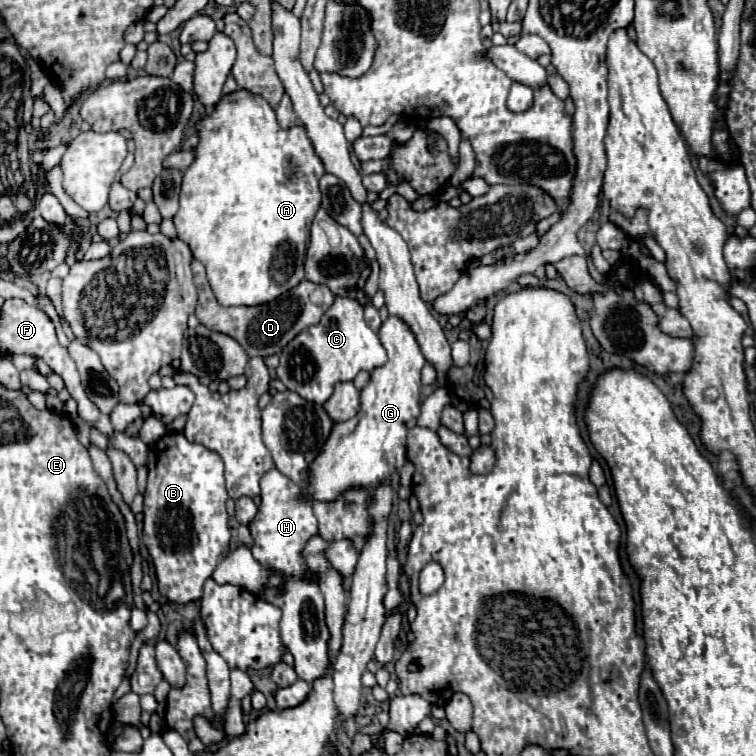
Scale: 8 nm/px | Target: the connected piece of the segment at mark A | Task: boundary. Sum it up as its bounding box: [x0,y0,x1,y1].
[174,91,326,305]

